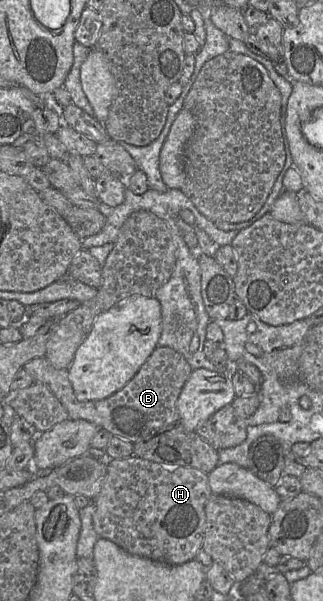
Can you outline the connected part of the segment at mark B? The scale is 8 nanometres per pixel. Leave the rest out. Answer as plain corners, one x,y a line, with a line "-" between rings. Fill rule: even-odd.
157,346
136,375
119,391
96,401
79,401
75,396
66,369
56,369
44,357
28,361
24,367
35,379
45,385
62,403
73,420
86,420
112,435
136,443
148,440
178,423
177,400
193,369
182,354
170,347

